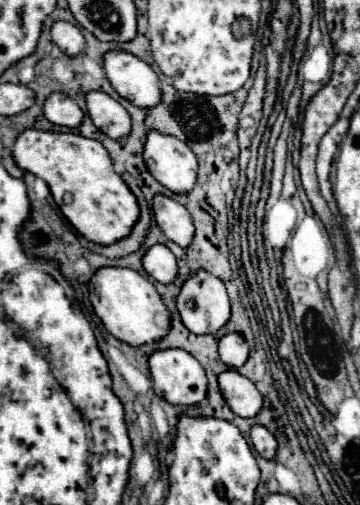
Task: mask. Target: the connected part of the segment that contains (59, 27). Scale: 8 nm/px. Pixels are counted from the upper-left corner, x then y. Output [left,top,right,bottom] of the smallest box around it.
[51,22,85,56]

